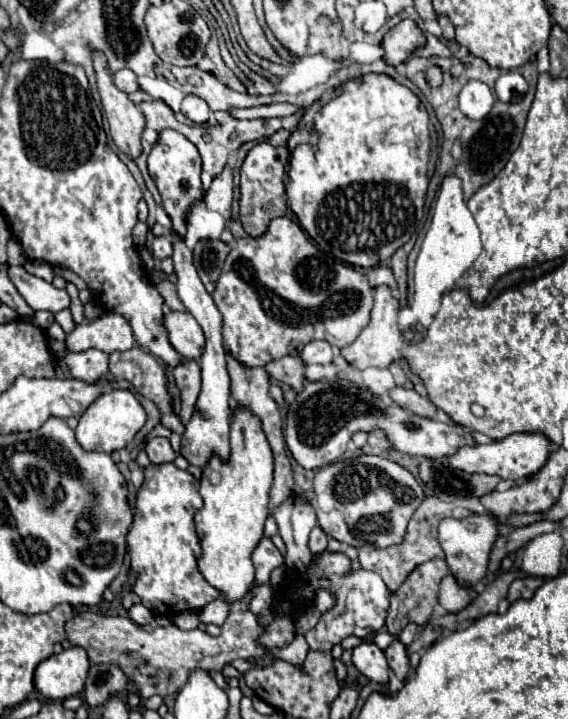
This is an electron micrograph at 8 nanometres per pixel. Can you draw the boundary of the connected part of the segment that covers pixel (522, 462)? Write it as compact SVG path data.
M514 433L514 435L508 435L506 439L494 441L490 445L462 447L462 449L458 449L456 455L446 457L444 461L450 467L466 471L466 473L486 473L486 475L498 475L498 477L510 479L510 481L522 481L522 479L538 473L538 469L542 469L542 465L546 465L548 457L550 457L550 441L546 435Z

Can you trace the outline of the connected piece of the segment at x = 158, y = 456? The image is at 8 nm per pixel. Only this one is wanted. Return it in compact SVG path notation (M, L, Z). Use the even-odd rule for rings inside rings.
M154 437L154 439L148 439L148 445L146 445L146 453L150 457L152 463L168 463L168 461L174 461L176 459L176 453L170 445L168 439L164 437Z

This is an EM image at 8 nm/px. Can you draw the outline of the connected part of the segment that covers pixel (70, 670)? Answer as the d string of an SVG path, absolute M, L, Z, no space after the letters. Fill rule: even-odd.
M80 647L64 649L42 661L34 671L34 689L44 699L68 699L84 689L88 675L88 655Z

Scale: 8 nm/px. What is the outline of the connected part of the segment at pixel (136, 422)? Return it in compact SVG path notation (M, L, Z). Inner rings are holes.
M112 389L110 393L100 395L84 411L76 427L76 441L86 451L102 451L102 453L120 451L136 437L136 433L142 429L144 423L146 423L146 411L140 405L140 401L126 389Z

